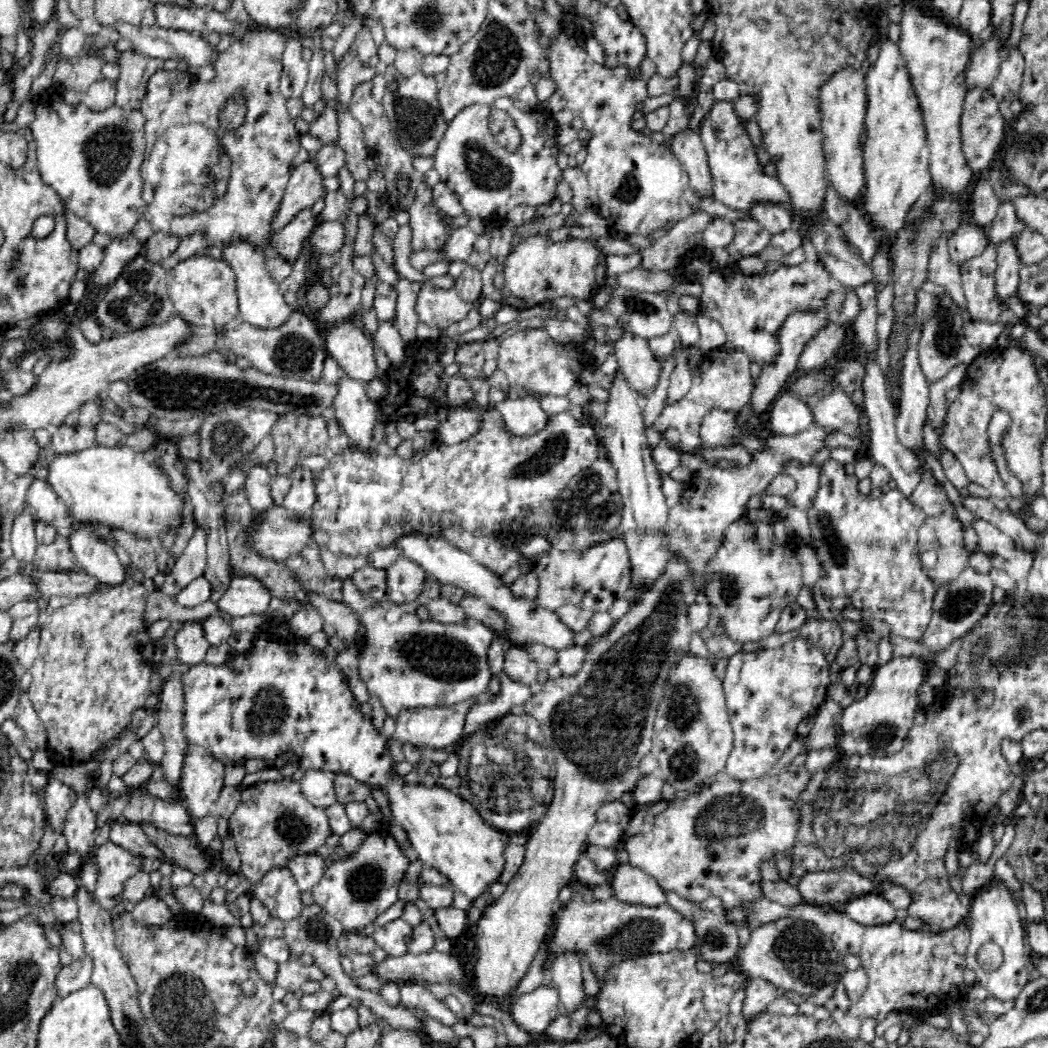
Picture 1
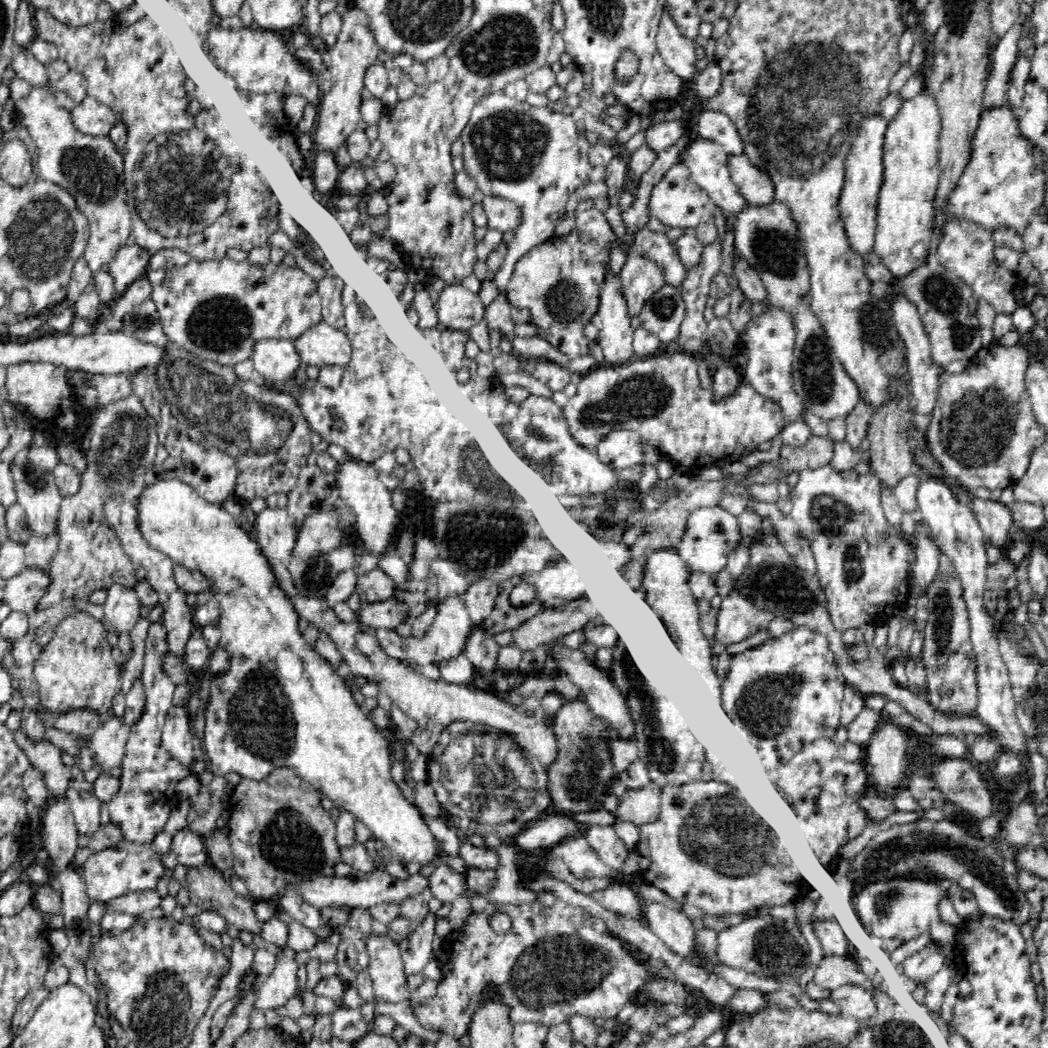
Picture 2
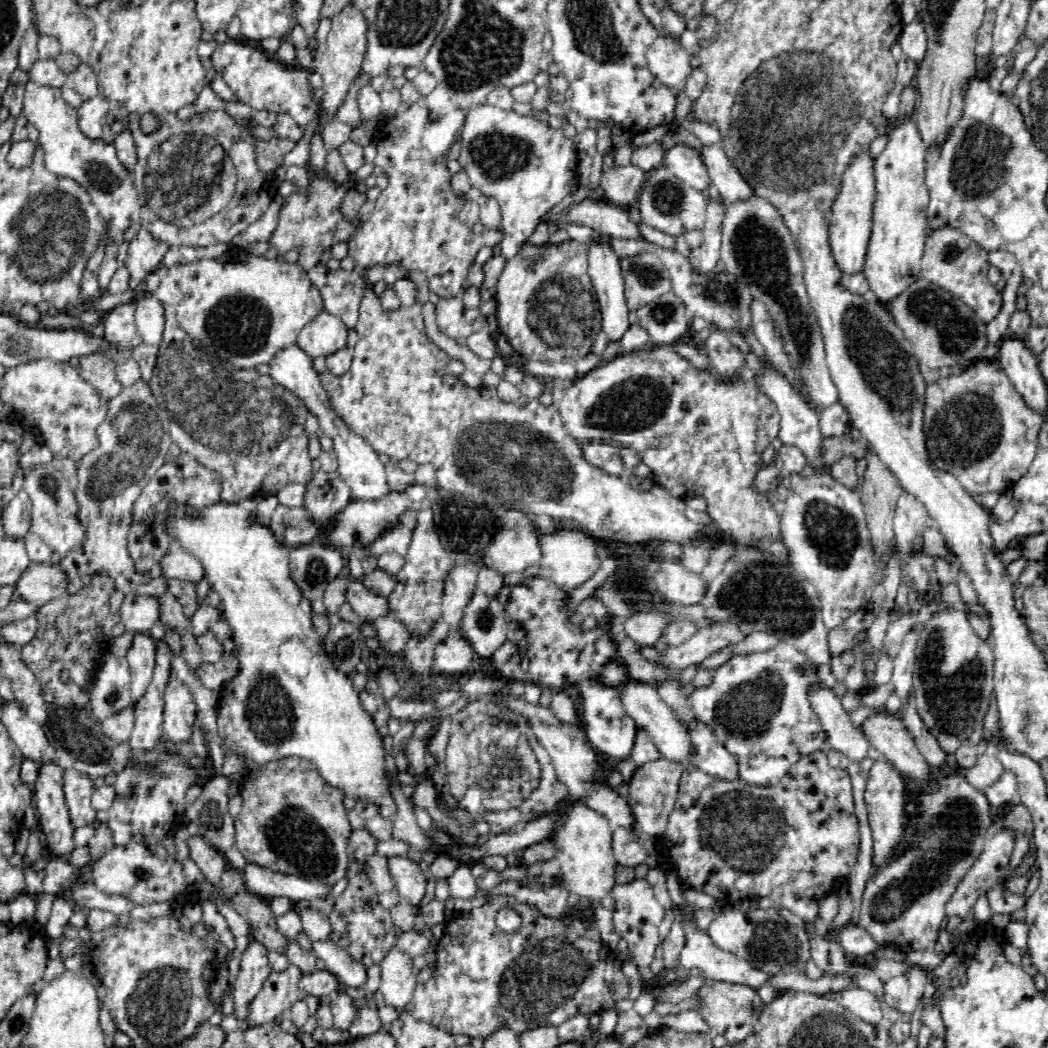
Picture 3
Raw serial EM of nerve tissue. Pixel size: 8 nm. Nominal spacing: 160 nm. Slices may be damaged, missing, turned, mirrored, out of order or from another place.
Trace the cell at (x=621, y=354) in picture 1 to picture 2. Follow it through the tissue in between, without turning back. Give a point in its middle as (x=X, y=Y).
(x=641, y=279)

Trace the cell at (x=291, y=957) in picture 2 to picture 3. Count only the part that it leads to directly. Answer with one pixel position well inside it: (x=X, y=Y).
(x=280, y=991)

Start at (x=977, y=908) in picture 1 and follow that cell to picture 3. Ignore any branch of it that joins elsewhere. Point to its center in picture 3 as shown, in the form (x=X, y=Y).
(x=996, y=1025)

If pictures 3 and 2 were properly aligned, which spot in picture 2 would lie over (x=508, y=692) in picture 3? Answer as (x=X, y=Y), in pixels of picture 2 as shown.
(x=494, y=702)

